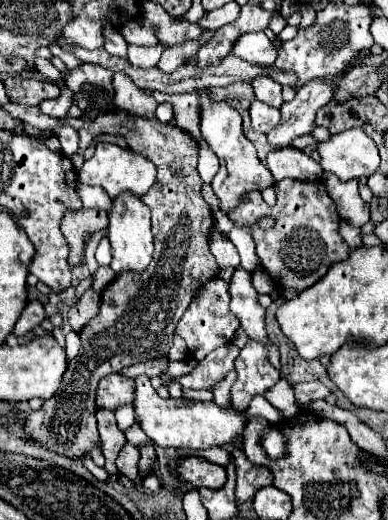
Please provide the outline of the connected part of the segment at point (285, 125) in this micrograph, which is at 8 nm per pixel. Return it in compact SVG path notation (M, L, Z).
M312 80L312 84L298 88L296 98L280 106L282 120L276 128L272 128L272 132L268 132L268 142L276 148L286 148L294 138L312 134L316 128L314 116L324 104L330 102L330 98L332 80Z

